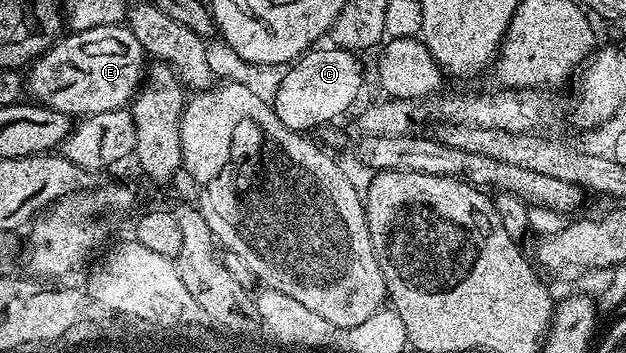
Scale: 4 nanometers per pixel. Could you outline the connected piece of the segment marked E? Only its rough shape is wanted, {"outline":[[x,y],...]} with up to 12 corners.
{"outline":[[127,25],[68,32],[26,70],[41,106],[123,110],[146,73]]}

